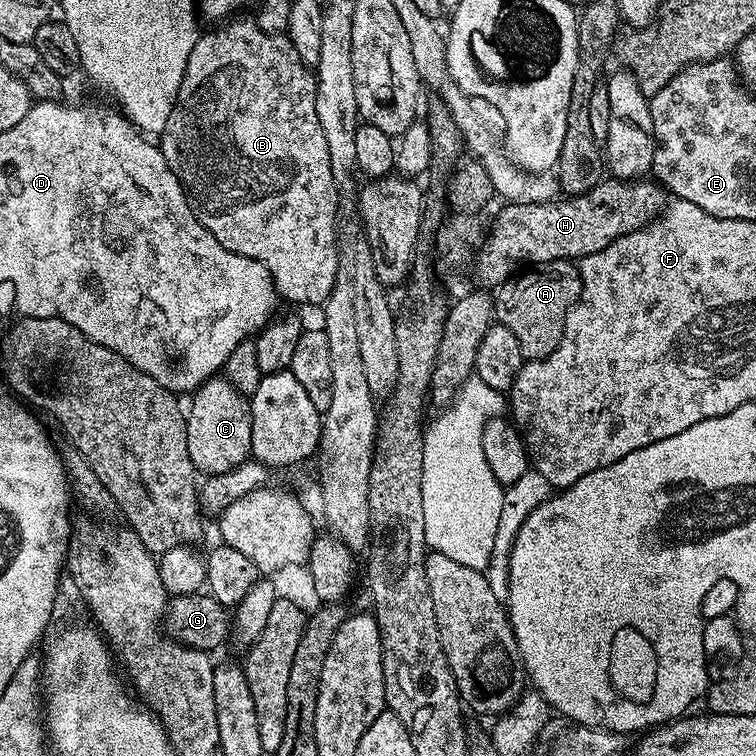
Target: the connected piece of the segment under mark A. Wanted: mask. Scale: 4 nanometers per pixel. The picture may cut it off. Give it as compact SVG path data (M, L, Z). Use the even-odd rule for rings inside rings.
M551 260L521 271L494 292L494 316L518 338L525 361L544 360L562 342L566 314L578 302L582 282L579 267L571 260Z

